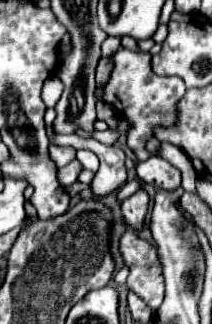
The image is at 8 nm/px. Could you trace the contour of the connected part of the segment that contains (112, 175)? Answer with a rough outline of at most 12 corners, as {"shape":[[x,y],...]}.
{"shape":[[55,134],[51,141],[89,149],[100,169],[90,183],[94,197],[118,191],[126,181],[126,155],[96,139]]}

